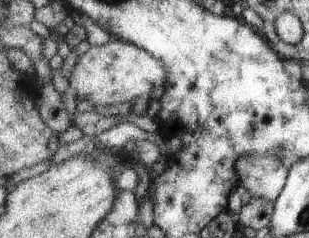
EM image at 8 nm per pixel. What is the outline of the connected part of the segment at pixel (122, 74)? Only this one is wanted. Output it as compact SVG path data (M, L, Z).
M111 38L103 45L91 46L80 55L71 77L69 91L79 99L88 100L97 110L119 106L142 97L149 99L155 88L169 85L169 71L151 52L136 47L135 44Z

